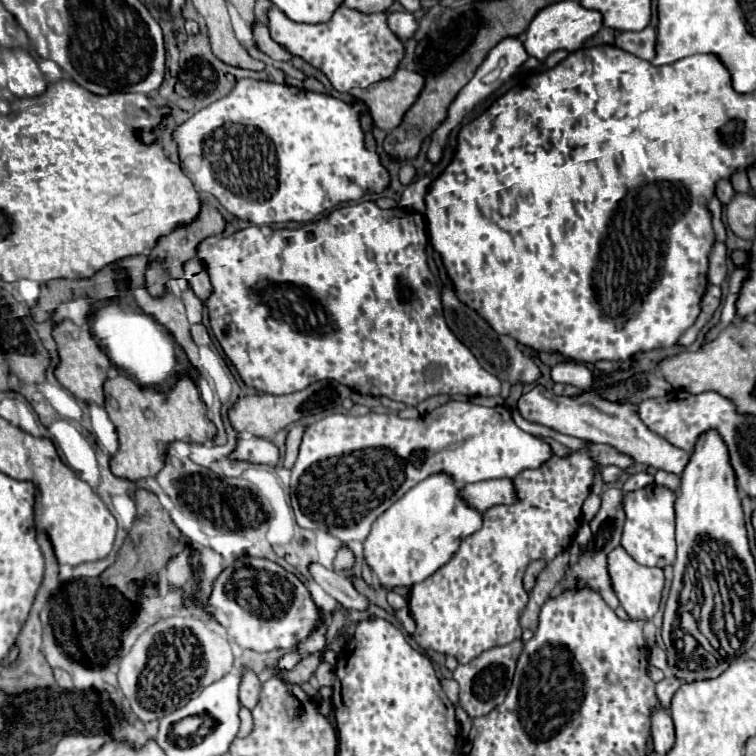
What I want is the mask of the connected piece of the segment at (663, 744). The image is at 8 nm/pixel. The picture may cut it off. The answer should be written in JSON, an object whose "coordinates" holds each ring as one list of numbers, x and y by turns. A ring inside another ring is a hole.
{"coordinates":[[654,707,650,719,652,719,654,751,658,755,666,755,674,745,674,723,670,719,670,713,664,711,664,707]]}

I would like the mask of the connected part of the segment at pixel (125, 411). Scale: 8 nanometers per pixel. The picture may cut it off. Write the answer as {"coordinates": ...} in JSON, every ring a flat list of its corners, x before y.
{"coordinates":[[124,375,106,379,104,383,104,409,118,433,118,451,110,457,114,475,140,481,146,475,156,475,164,467,168,443,180,439,190,443,206,443,216,435,216,427,206,419,206,405,190,377,180,377,176,387,162,393,152,387,142,387]]}

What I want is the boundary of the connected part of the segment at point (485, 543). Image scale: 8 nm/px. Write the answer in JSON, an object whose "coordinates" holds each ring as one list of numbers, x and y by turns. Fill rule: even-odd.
{"coordinates":[[588,443,588,447,572,451,568,457,552,455,544,467,516,475,512,479,516,483,516,503,484,511,480,531,468,535,440,571,412,585,408,609,416,623,414,641,426,651,452,655,458,663,470,663,486,649,520,639,518,619,528,603,522,575,528,563,534,559,552,561,570,547,582,523,582,503,590,493,596,467,608,465,628,469,634,459,610,445]]}

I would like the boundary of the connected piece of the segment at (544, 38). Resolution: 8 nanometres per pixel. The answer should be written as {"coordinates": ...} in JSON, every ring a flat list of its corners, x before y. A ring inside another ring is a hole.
{"coordinates":[[558,1,536,13,530,27,526,29,524,47,530,57,544,61,550,53,554,53,558,49,566,49,566,51,580,49,582,43,586,39,590,39,592,35,596,35,600,29,602,29,602,15,598,11,584,9,578,1]]}

